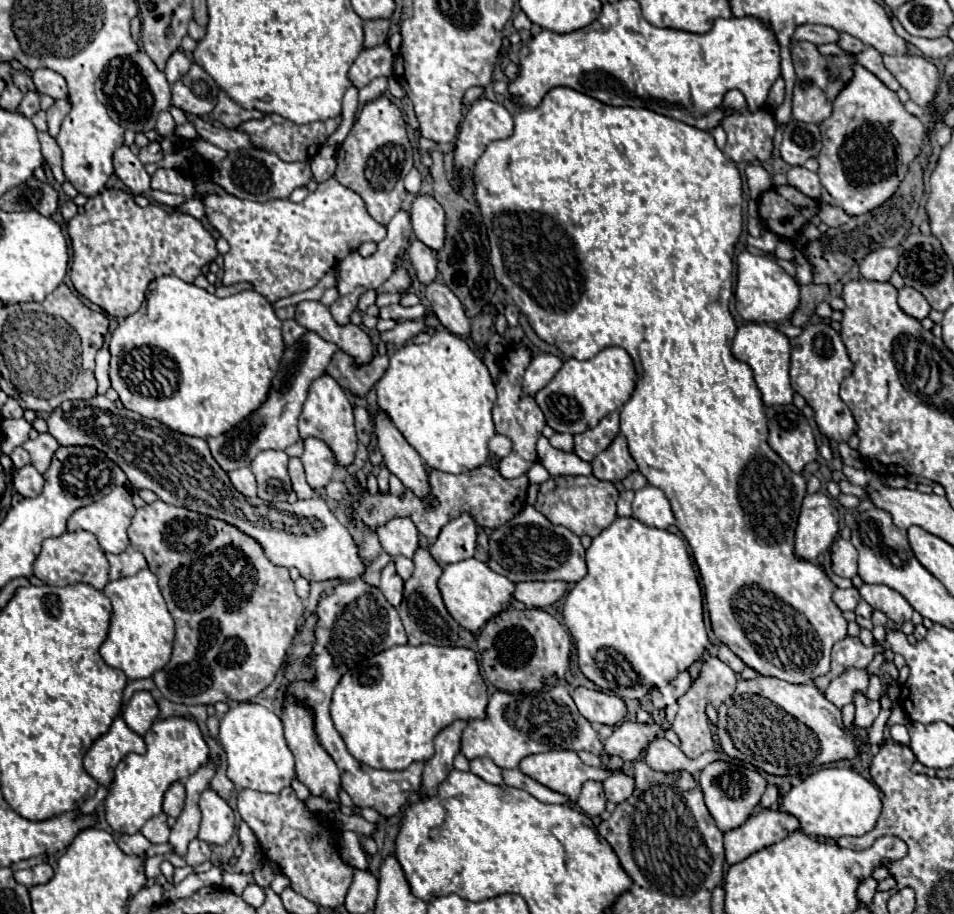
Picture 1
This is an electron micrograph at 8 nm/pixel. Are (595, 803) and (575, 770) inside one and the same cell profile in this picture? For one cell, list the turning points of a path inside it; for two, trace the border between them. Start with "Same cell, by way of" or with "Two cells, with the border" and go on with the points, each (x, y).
Two cells, with the border (575, 804), (577, 798), (579, 797), (581, 788), (587, 780), (596, 780), (601, 781), (603, 783)

